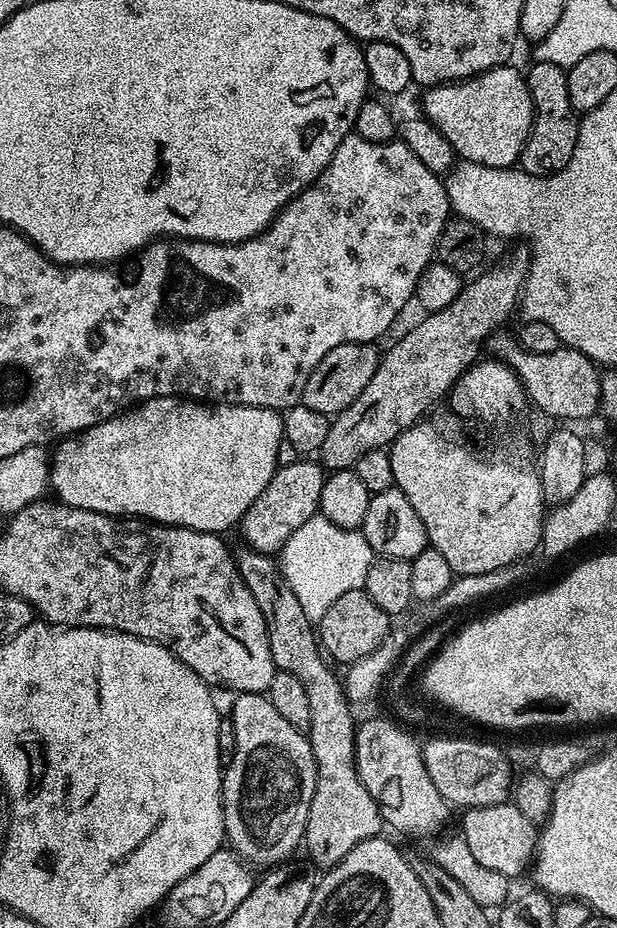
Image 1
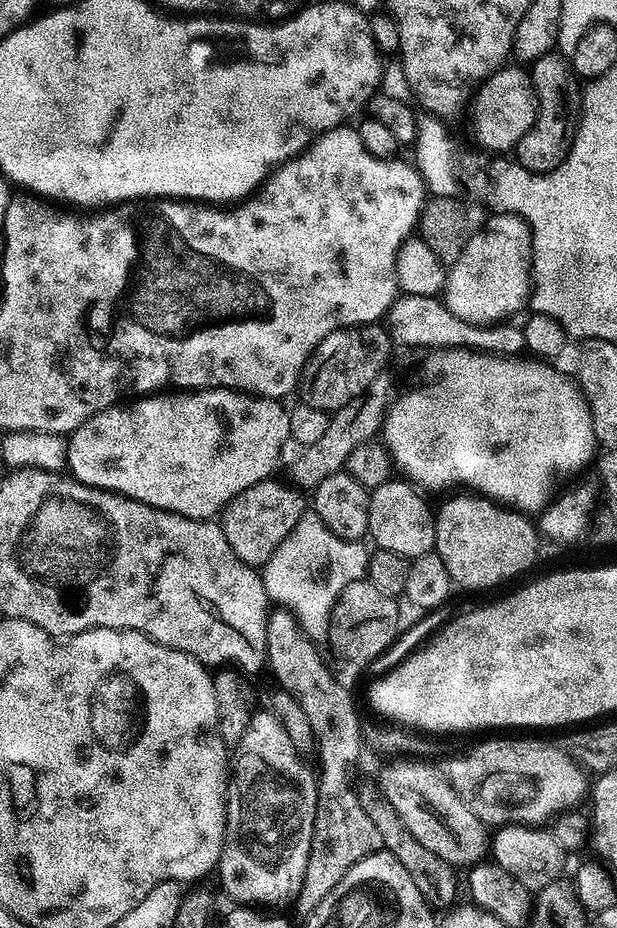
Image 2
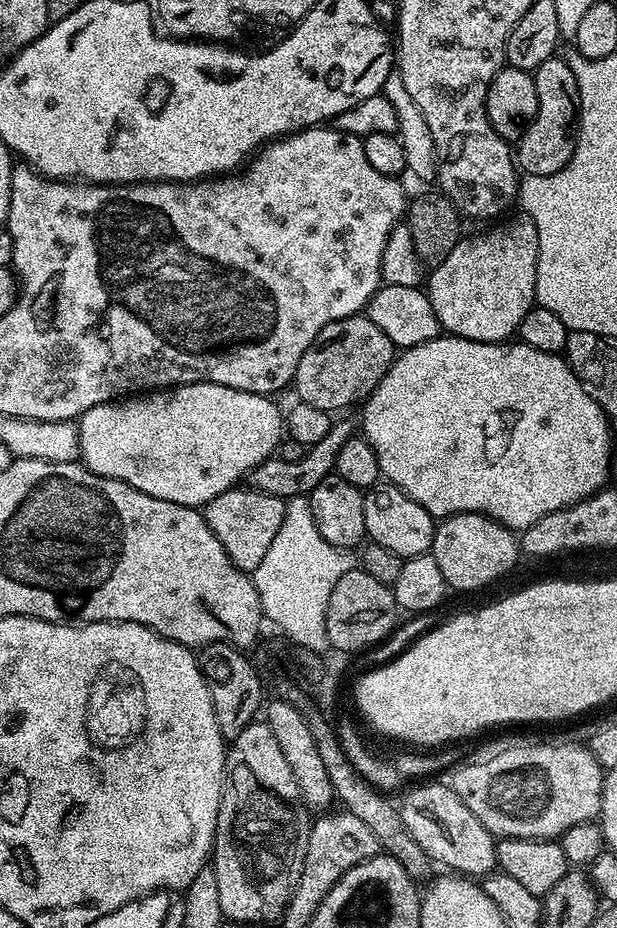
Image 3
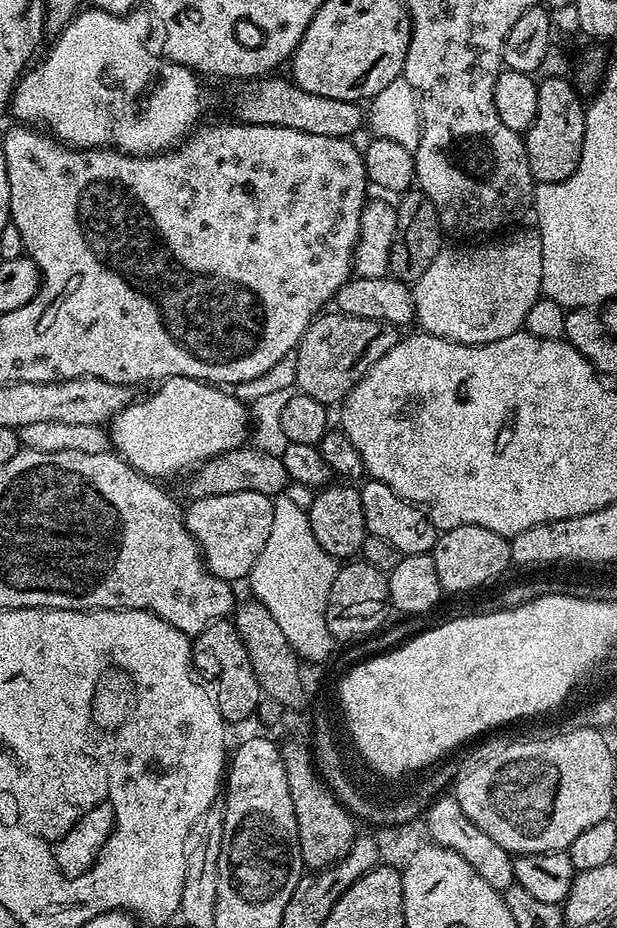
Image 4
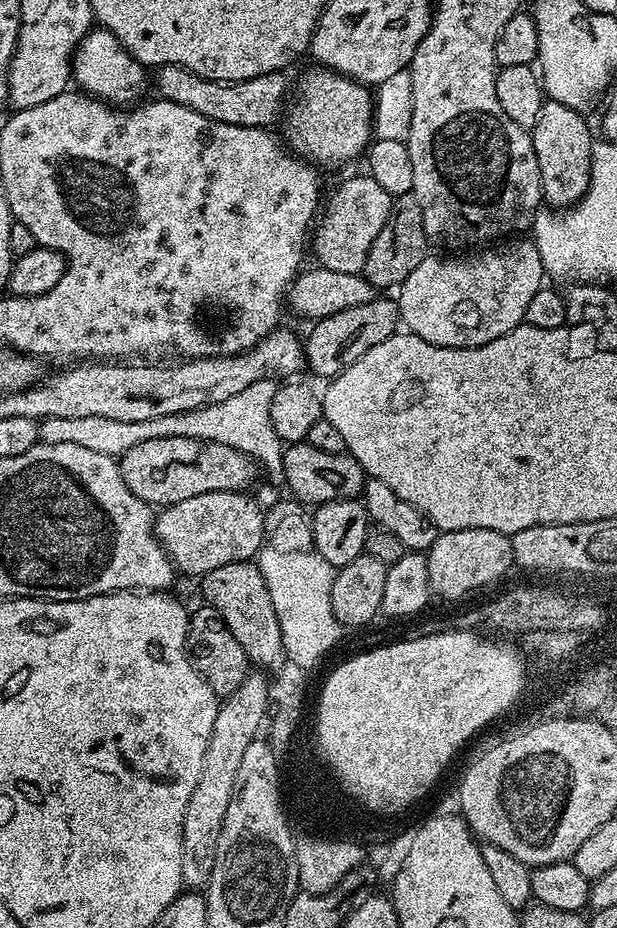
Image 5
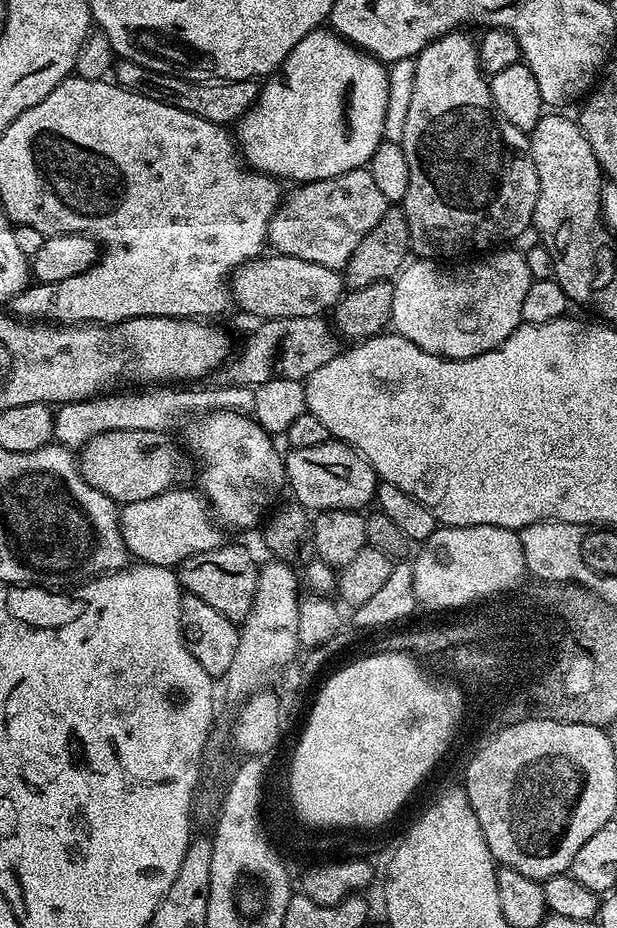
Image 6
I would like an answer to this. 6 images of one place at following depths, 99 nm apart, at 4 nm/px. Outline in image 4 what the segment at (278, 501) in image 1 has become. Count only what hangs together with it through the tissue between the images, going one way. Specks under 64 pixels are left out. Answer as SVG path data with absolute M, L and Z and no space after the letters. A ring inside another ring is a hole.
M243 492L242 494L218 494L195 498L184 512L184 525L196 539L204 565L218 578L229 582L243 581L252 572L266 538L270 538L270 526L274 522L273 497L266 494Z

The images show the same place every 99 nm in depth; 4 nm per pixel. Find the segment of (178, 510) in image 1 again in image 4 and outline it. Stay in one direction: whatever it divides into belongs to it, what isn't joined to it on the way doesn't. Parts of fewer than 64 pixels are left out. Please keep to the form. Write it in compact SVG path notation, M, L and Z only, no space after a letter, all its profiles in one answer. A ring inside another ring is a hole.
M172 376L169 380L163 381L159 385L160 388L153 396L148 396L145 400L140 398L135 399L131 404L126 405L123 410L116 415L115 418L110 421L110 444L114 449L116 455L120 456L125 460L132 469L136 472L141 472L143 476L149 478L155 478L157 481L164 482L167 476L172 476L175 472L180 472L183 468L187 470L195 469L197 466L204 463L206 460L212 460L215 456L220 456L223 452L229 452L235 448L241 447L249 439L250 436L250 412L236 396L231 396L231 391L225 390L223 387L207 383L203 380L195 380L194 378L186 378L185 376Z

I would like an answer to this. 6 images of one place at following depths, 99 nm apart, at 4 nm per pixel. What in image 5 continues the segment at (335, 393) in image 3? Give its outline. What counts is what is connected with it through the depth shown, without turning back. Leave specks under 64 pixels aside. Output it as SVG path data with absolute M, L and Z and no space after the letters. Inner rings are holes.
M380 294L369 304L350 306L350 310L338 310L326 318L315 321L304 340L304 358L307 371L316 376L331 378L338 375L346 366L358 362L366 350L386 342L401 327L400 305L395 299L387 300L387 295Z

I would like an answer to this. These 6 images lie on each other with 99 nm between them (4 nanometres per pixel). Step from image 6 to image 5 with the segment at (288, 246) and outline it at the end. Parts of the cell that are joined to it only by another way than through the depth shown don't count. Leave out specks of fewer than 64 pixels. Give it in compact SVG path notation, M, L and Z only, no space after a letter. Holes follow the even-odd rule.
M367 174L342 181L336 193L329 200L327 197L310 240L311 251L312 248L316 251L315 263L338 274L363 273L366 254L370 254L370 246L374 238L378 238L378 230L382 230L382 226L386 226L386 218L390 218L393 199Z

